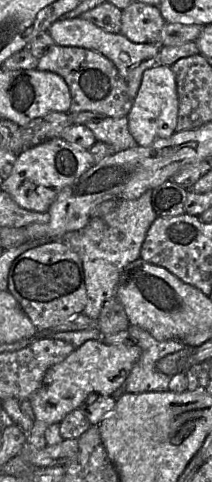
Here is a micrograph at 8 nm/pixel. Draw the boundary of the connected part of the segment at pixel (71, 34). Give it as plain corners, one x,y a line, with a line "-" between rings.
81,17
60,18
52,23
48,30
56,44
75,46
101,53
110,59
128,85
129,95
134,99
140,88
145,70
159,63
159,45
152,43
134,43
121,33
110,33

